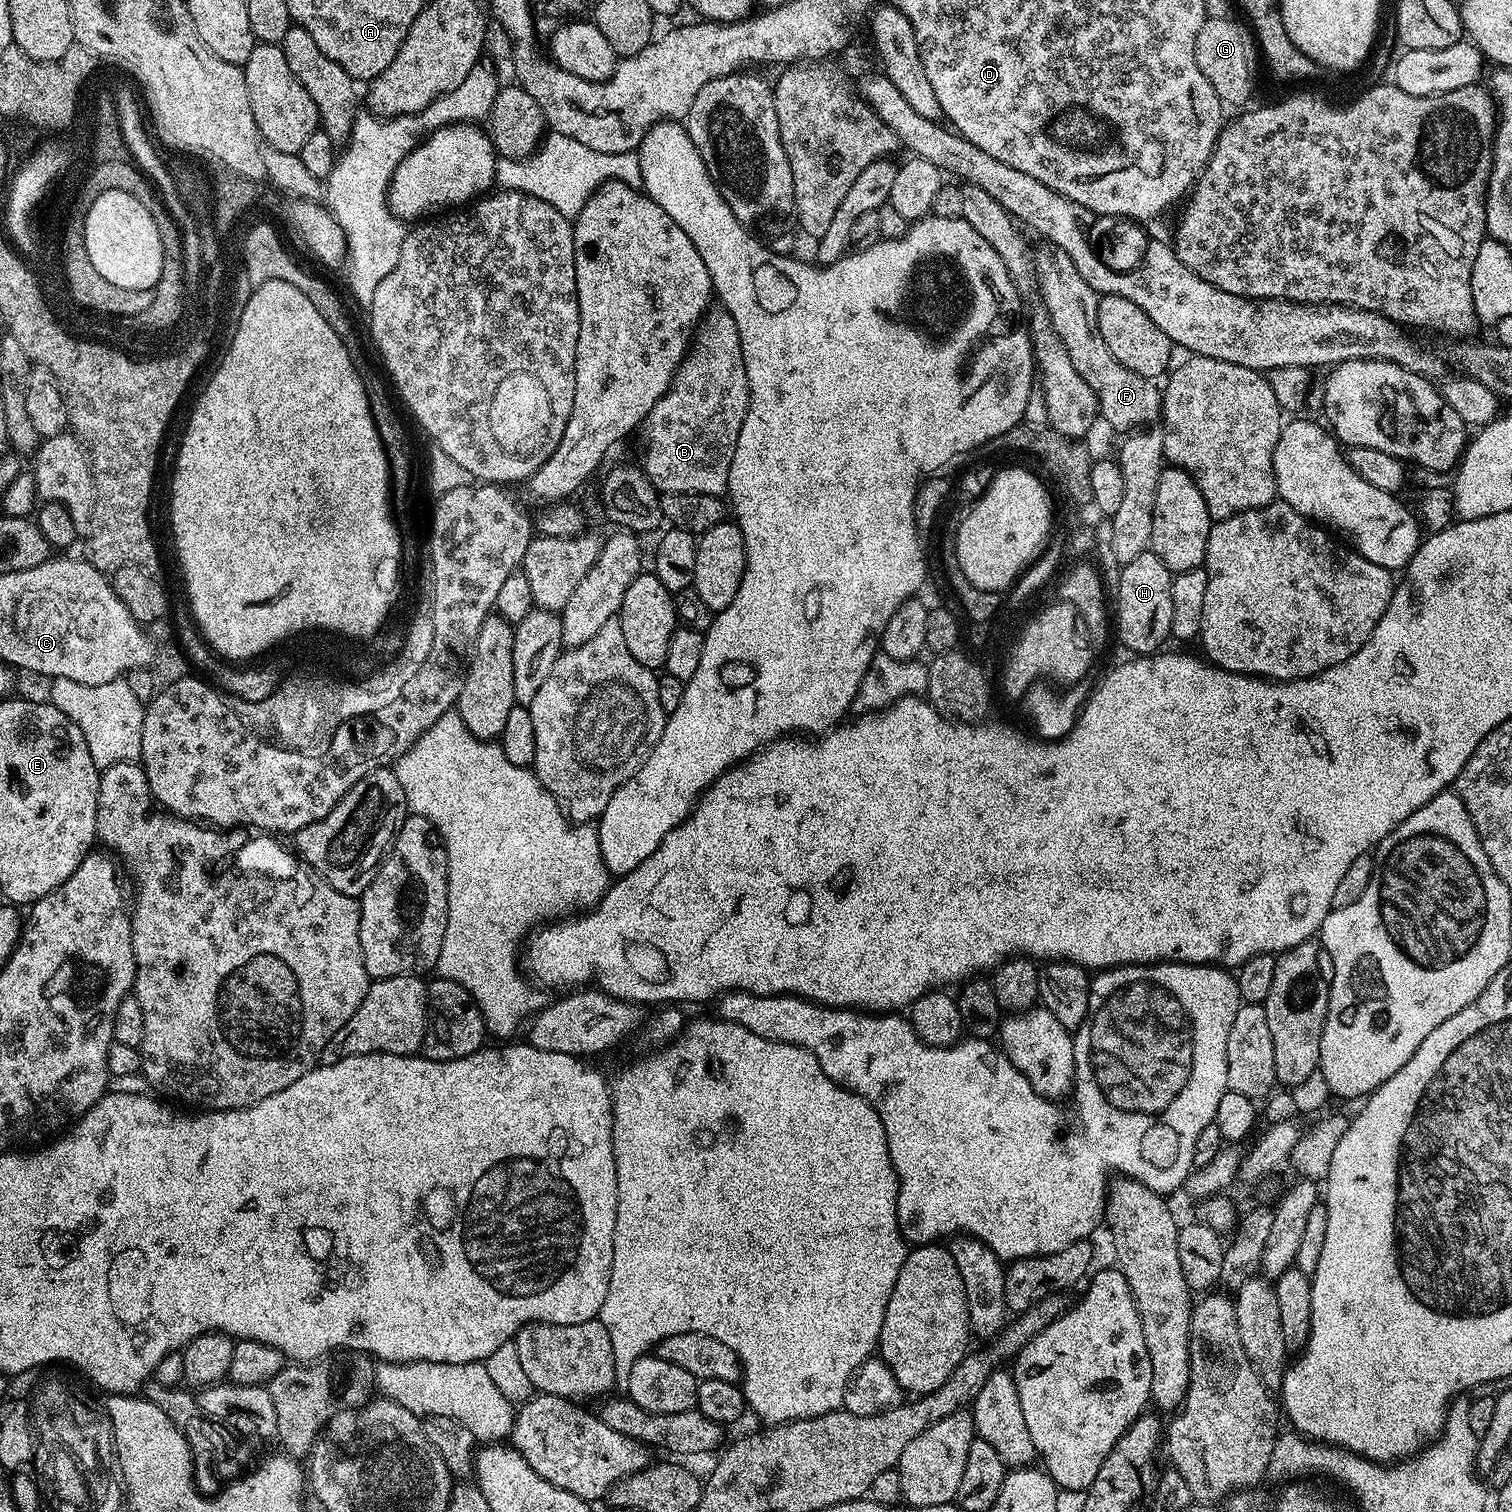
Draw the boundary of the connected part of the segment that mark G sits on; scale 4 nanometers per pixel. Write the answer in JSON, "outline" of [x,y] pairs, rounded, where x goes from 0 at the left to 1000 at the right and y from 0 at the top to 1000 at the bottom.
{"outline":[[[814,10],[812,11],[799,11],[797,13],[795,20],[792,20],[792,28],[790,28],[790,38],[792,38],[792,46],[798,49],[800,57],[806,62],[806,65],[810,69],[823,69],[825,69],[825,65],[828,63],[828,60],[831,58],[831,42],[832,45],[832,32],[831,31],[831,24],[829,24],[827,18],[819,13],[815,13]]]}

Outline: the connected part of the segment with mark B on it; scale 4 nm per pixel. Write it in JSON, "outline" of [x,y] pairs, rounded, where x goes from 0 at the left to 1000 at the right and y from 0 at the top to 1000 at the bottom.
{"outline":[[[478,202],[472,203],[466,206],[466,211],[460,218],[459,227],[448,243],[442,260],[435,266],[433,271],[430,271],[425,281],[427,296],[425,309],[435,325],[478,329],[481,324],[483,306],[485,303],[485,295],[495,273],[495,266],[496,255],[493,250],[493,239],[491,237],[488,216],[485,216],[485,210],[483,210]]]}

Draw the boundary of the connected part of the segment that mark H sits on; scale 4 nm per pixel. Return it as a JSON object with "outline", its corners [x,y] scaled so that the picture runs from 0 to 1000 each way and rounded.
{"outline":[[[758,364],[755,366],[753,366],[753,369],[750,369],[747,372],[743,374],[740,376],[741,378],[741,387],[738,389],[738,406],[737,403],[737,418],[739,421],[740,425],[744,426],[749,433],[762,433],[765,430],[771,428],[770,423],[772,424],[775,419],[775,399],[774,398],[774,388],[775,387],[776,379],[769,372],[769,369],[766,369],[762,364]]]}

